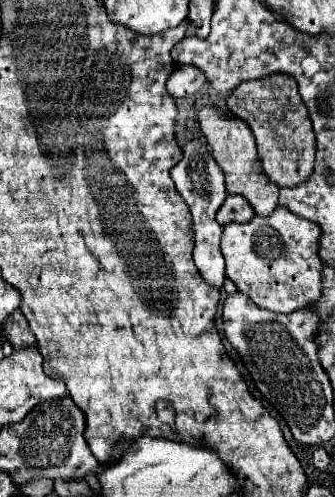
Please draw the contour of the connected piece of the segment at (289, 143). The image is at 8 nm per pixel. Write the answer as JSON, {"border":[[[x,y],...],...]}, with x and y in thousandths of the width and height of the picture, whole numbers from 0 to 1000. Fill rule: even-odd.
{"border":[[[806,149],[770,161],[722,165],[681,197],[681,217],[758,266],[770,314],[806,362],[818,362],[836,378],[878,378],[925,358],[925,346],[937,342],[943,278],[878,157]]]}

